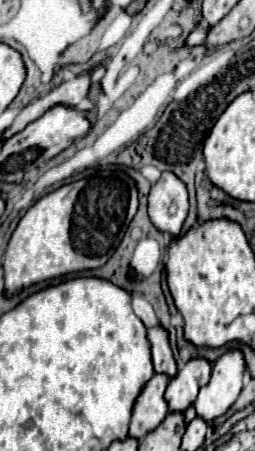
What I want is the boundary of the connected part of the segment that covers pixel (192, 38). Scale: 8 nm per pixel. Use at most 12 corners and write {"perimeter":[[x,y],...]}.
{"perimeter":[[203,24],[187,36],[187,46],[197,46],[205,40],[209,28]]}

